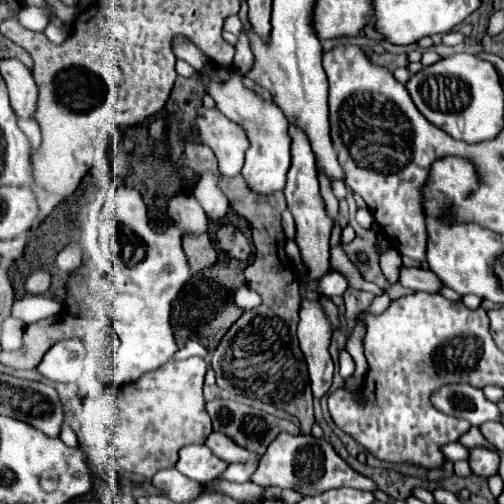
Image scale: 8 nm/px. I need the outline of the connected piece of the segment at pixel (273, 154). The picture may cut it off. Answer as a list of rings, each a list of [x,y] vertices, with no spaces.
[[[236,72],[224,84],[204,80],[204,86],[206,86],[208,94],[216,100],[218,110],[226,118],[240,124],[248,134],[250,148],[246,152],[246,162],[242,168],[242,176],[246,178],[248,186],[252,190],[264,192],[264,194],[282,190],[286,186],[286,174],[288,174],[288,168],[292,162],[292,156],[290,156],[292,138],[288,134],[288,120],[284,120],[284,114],[280,112],[280,108],[276,108],[276,104],[260,98],[254,90],[246,88],[242,84],[242,74],[236,74]]]

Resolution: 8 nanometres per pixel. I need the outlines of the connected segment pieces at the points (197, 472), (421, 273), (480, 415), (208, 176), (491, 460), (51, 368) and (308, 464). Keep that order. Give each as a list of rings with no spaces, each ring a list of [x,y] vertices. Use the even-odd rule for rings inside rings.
[[[204,444],[184,446],[184,448],[180,448],[178,456],[180,458],[176,462],[176,470],[198,484],[206,484],[206,482],[222,476],[222,472],[228,468],[228,464],[224,464],[224,460],[214,456],[212,450]]]
[[[402,268],[400,270],[400,284],[414,290],[414,292],[440,292],[444,286],[442,280],[432,270],[422,268]]]
[[[450,384],[448,388],[434,392],[432,404],[448,416],[468,420],[472,426],[482,426],[484,422],[502,422],[498,406],[488,402],[482,390],[468,384]]]
[[[204,173],[198,184],[196,184],[196,188],[194,188],[196,200],[200,202],[200,206],[204,208],[204,212],[212,220],[222,218],[228,210],[228,198],[220,190],[219,180],[218,173]]]
[[[470,448],[470,460],[468,462],[470,462],[474,474],[480,474],[480,476],[498,474],[500,460],[496,460],[496,456],[492,456],[492,452],[488,452],[486,448]]]
[[[68,338],[54,344],[42,358],[38,372],[52,382],[76,382],[82,374],[84,342],[80,338]]]
[[[286,432],[278,434],[276,440],[268,446],[266,454],[260,458],[258,470],[254,472],[252,480],[260,486],[278,486],[278,488],[292,488],[302,496],[314,496],[324,490],[332,488],[358,488],[358,490],[378,490],[376,482],[368,476],[358,474],[346,460],[338,456],[334,446],[326,440],[318,440],[314,436],[290,436]]]

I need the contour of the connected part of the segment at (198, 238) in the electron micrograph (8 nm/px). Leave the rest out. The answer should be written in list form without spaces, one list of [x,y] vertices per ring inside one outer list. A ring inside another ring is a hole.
[[[184,234],[182,246],[188,256],[192,274],[196,274],[202,268],[210,268],[216,262],[216,250],[208,234]]]

